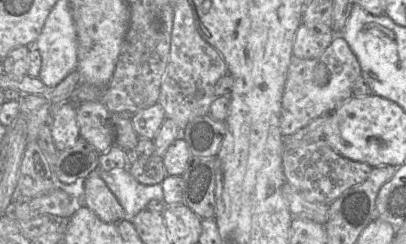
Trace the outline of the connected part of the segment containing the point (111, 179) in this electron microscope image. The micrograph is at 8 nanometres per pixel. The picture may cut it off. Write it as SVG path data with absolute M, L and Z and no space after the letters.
M127 168L110 171L99 170L99 176L124 209L125 218L131 219L146 209L150 200L160 200L166 207L161 184L141 184L130 174Z

